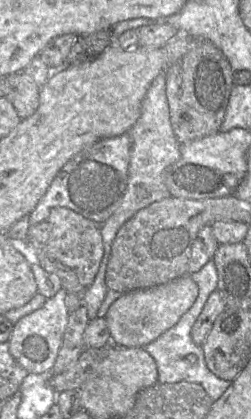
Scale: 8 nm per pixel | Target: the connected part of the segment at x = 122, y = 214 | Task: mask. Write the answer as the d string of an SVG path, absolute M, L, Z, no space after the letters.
M161 72L152 82L142 102L140 116L128 133L131 138L131 151L127 188L119 207L100 227L103 256L93 283L81 295L81 299L87 308L89 320L97 317L97 312L108 291L105 283L106 267L111 252L111 245L119 229L139 210L156 201L171 197L164 182L164 171L180 159L181 153L180 144L174 135L170 121L166 97L165 72Z

